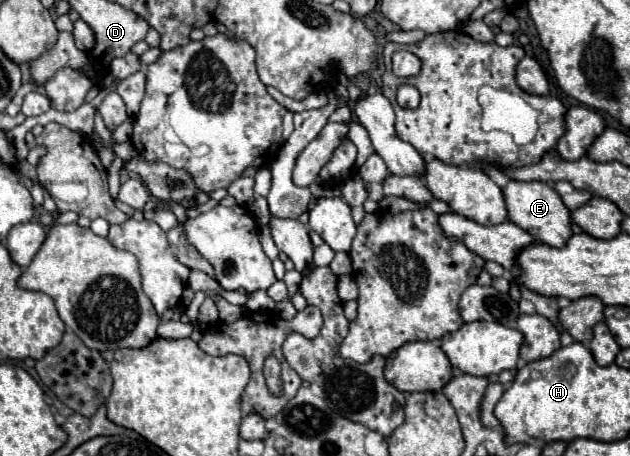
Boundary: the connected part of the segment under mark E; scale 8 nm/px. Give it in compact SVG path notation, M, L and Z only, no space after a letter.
M511 179L503 187L505 203L507 203L507 219L527 233L535 237L539 243L547 243L551 247L563 247L565 241L571 237L571 221L569 209L563 205L561 197L543 181L515 181Z

